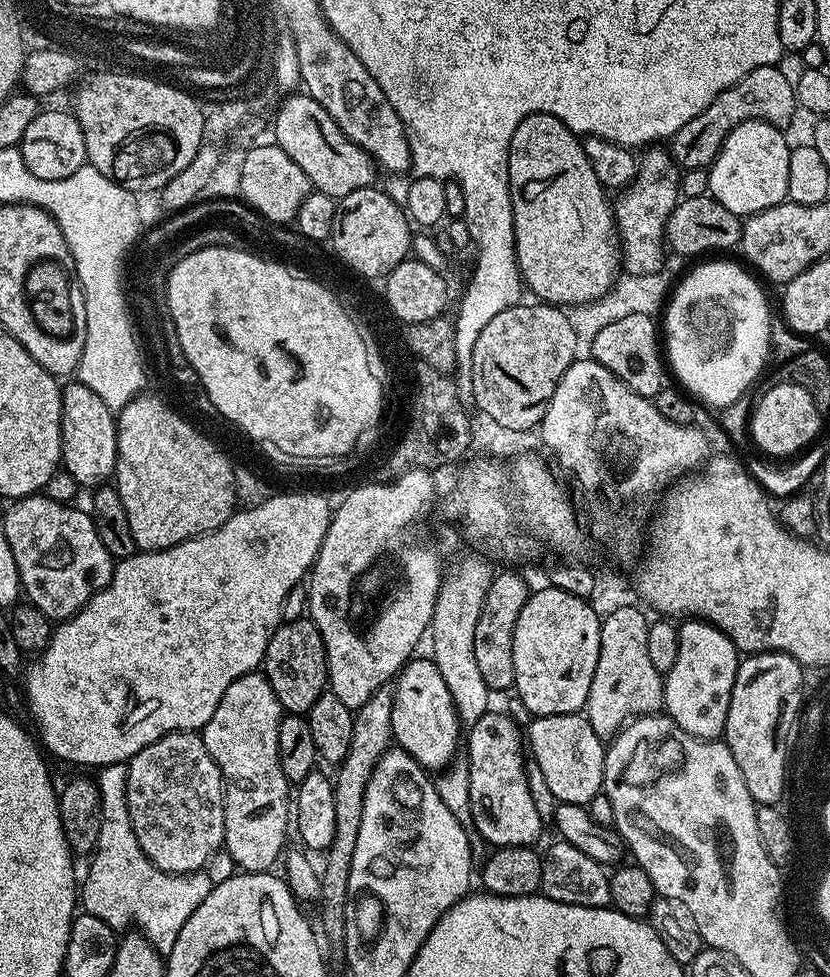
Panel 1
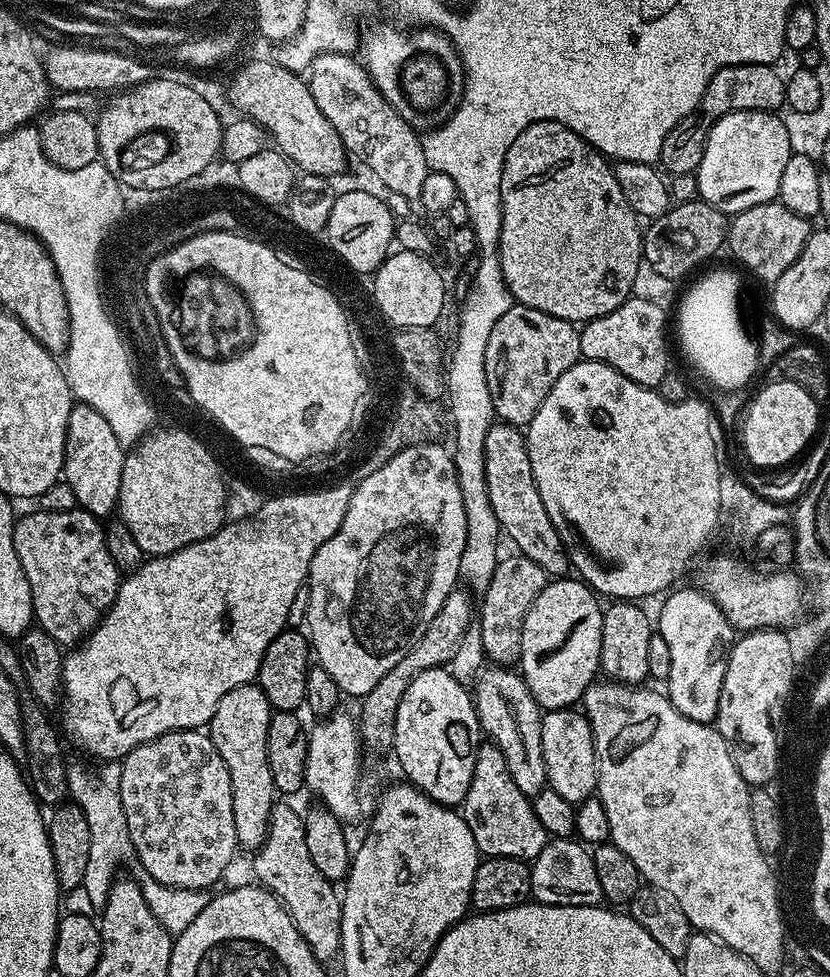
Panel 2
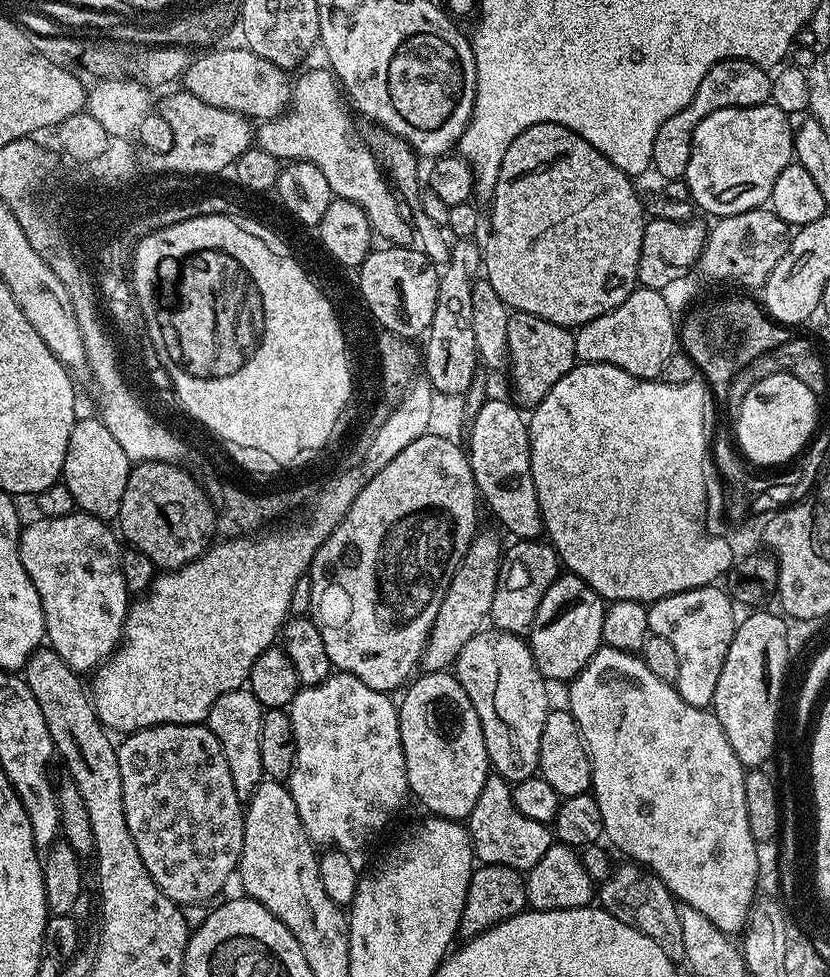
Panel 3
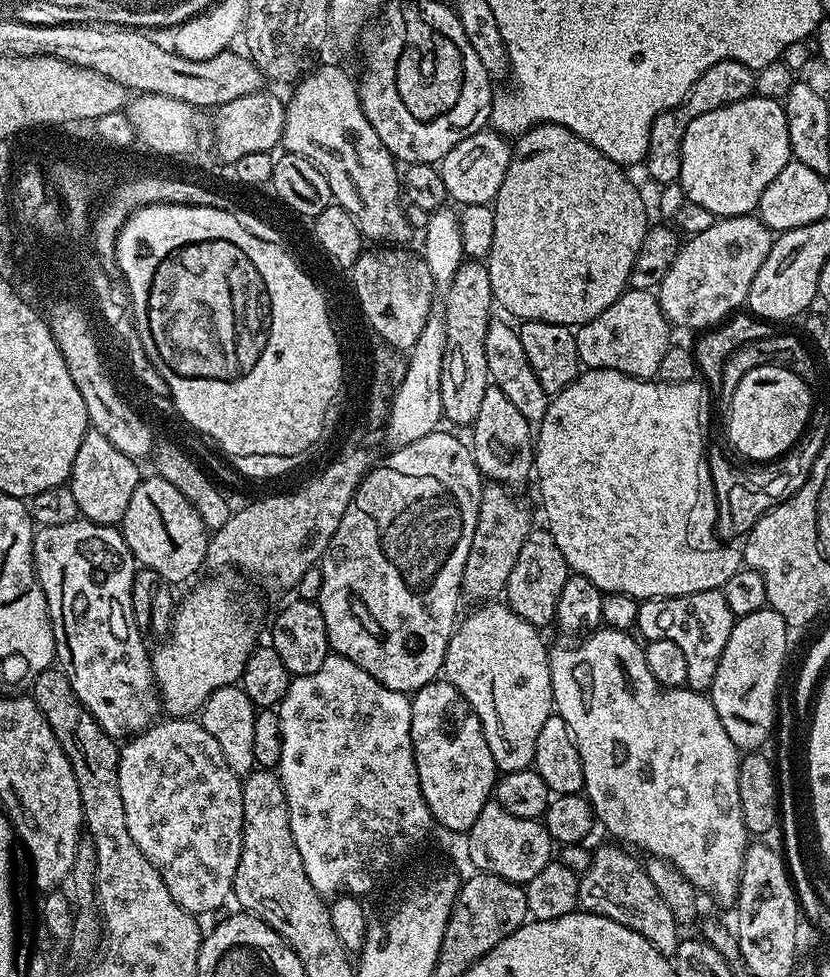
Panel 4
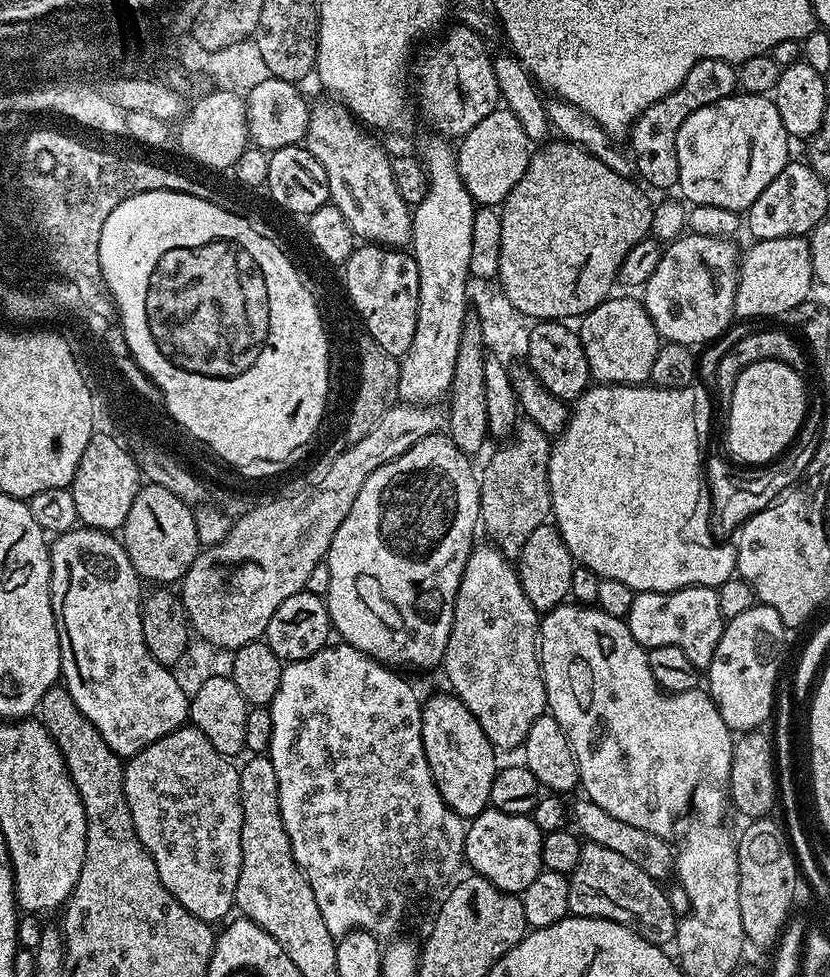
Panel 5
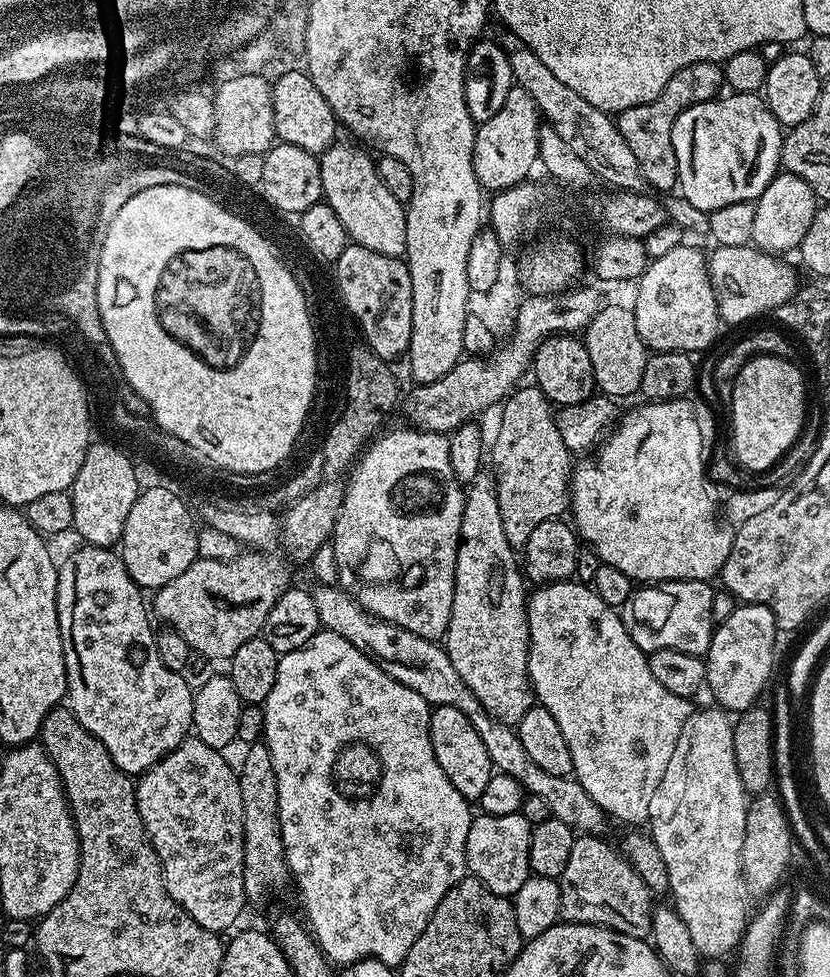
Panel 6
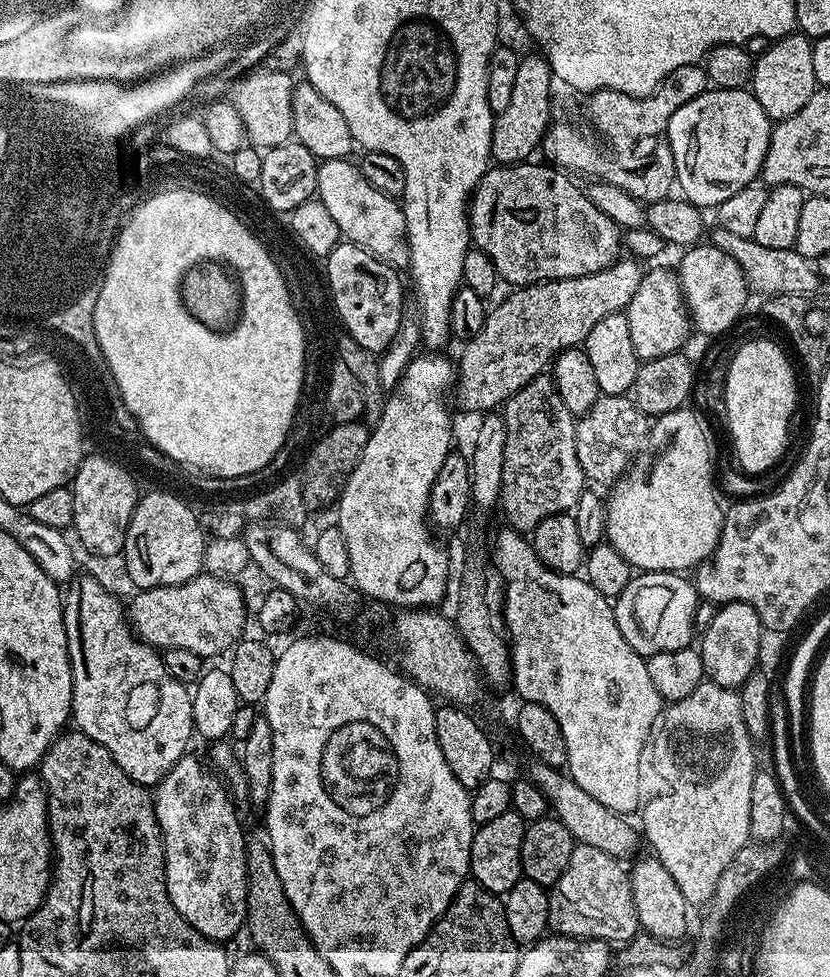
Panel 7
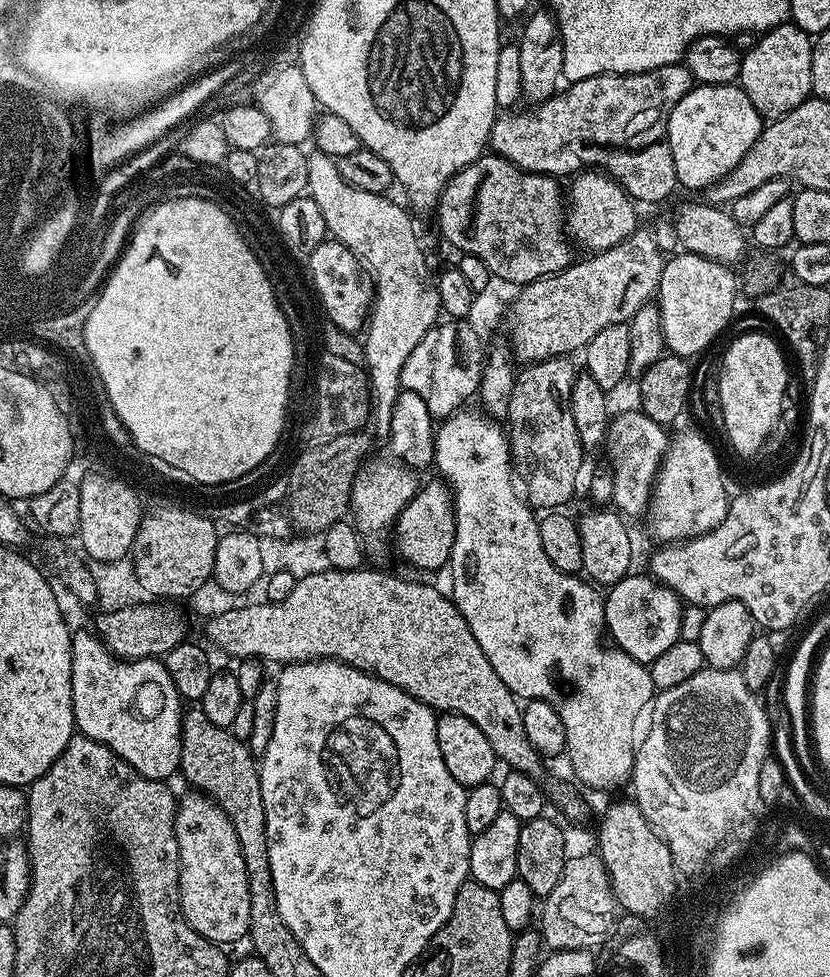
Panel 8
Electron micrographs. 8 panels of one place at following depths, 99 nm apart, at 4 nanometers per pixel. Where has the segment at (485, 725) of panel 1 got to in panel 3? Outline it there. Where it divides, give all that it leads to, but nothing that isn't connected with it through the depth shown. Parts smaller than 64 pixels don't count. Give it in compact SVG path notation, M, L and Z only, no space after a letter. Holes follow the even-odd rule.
M495 774L489 775L486 786L482 786L482 794L478 794L478 802L474 802L474 810L466 821L468 835L472 838L472 851L480 864L497 864L527 870L546 854L546 850L554 842L549 825L534 822L534 818L526 818L526 814L518 814L512 797L512 784Z

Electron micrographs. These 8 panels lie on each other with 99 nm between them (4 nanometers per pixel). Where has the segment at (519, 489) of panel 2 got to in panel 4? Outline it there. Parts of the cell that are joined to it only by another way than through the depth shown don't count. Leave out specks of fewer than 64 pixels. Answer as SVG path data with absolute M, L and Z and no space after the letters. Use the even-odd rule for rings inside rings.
M490 384L474 423L470 426L470 447L481 475L493 483L507 488L522 485L534 470L534 432L532 424L524 418L502 390Z

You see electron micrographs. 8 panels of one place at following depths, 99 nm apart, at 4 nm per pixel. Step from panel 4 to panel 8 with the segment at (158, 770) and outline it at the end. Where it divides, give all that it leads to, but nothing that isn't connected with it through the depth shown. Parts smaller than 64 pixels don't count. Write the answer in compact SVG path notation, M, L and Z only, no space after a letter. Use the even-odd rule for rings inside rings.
M188 790L184 797L182 795L179 797L174 818L174 830L178 838L178 858L180 859L180 909L184 911L186 922L194 931L202 934L202 938L211 940L213 944L229 946L228 944L234 943L235 940L243 941L247 937L250 926L250 886L246 882L246 862L242 862L242 846L238 846L238 834L234 834L234 826L230 822L230 818L226 818L222 809L203 792Z

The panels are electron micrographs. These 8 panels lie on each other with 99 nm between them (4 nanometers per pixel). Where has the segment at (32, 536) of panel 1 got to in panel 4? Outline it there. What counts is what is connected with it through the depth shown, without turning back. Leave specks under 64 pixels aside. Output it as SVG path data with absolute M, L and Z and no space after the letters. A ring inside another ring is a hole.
M78 518L74 522L66 522L62 526L40 528L32 538L32 564L36 568L38 582L46 594L46 606L48 607L48 613L52 619L52 629L54 630L58 667L61 672L66 674L70 686L74 686L74 694L78 694L82 706L86 706L86 710L90 710L90 714L98 722L98 726L102 726L102 730L106 730L106 734L112 737L113 740L120 742L125 738L131 738L143 732L145 728L149 727L157 719L158 689L156 687L156 679L152 676L150 652L147 647L144 649L146 640L140 631L140 627L136 624L134 610L132 609L132 582L138 565L132 556L132 551L126 546L123 531L111 524L95 524L83 518Z

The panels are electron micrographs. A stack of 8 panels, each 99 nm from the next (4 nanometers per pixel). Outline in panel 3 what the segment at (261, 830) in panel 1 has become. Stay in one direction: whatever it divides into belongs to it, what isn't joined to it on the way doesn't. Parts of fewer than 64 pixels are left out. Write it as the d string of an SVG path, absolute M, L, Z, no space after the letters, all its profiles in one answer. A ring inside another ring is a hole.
M247 687L235 688L218 702L210 710L206 727L218 738L222 746L222 754L226 754L226 766L230 766L230 778L234 778L234 790L242 798L247 798L254 794L254 790L259 786L260 781L265 779L262 770L262 750L258 742L262 738L262 718L265 707L254 698L254 694Z

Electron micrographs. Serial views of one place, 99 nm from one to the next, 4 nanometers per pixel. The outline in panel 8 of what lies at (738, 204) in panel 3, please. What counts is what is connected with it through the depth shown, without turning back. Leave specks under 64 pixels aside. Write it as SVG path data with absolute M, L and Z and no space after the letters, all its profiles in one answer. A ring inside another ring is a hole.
M739 83L734 84L702 84L693 87L690 94L686 94L686 98L682 98L682 102L678 102L678 106L674 106L674 110L668 116L668 134L667 140L670 142L670 150L674 154L674 170L676 171L676 179L679 187L683 188L701 188L701 190L707 190L712 185L717 184L721 178L726 174L730 174L732 170L740 162L742 158L746 158L746 152L750 150L750 146L754 146L754 142L760 137L760 129L762 127L762 117L758 109L754 106L754 102L750 102L750 98L745 94L743 88Z

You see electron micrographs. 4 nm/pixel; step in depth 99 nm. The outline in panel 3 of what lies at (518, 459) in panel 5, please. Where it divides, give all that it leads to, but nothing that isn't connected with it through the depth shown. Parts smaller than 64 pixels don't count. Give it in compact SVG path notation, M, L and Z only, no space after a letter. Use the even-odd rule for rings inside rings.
M477 531L472 537L472 545L454 570L454 578L450 578L450 586L446 590L446 598L442 598L442 606L438 606L438 618L434 618L424 654L420 657L419 667L424 672L451 669L458 654L462 654L466 647L466 642L470 642L474 634L485 631L490 620L490 606L494 606L494 586L498 586L501 559L499 538L492 532Z

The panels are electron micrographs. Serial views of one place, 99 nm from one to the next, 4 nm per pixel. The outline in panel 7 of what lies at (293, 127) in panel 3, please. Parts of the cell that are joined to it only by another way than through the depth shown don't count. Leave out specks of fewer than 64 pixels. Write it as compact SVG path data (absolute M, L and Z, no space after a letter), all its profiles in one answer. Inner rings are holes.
M351 159L325 160L319 165L316 196L326 206L326 210L330 210L330 216L334 218L334 222L338 222L338 230L345 241L362 246L366 251L372 252L378 259L386 261L397 270L409 267L406 218L401 201L382 194L382 190L374 190L374 186L370 186L370 182L362 178L359 167Z

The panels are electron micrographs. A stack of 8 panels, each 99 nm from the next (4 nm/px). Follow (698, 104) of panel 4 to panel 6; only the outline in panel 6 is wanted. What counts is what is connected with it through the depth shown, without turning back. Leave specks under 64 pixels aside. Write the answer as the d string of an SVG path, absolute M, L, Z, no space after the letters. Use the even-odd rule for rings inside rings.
M709 60L690 62L690 66L682 66L682 70L678 70L678 74L670 78L670 82L666 82L658 98L619 113L618 123L622 137L626 138L627 145L634 152L641 174L653 189L657 188L657 193L668 192L671 188L673 191L678 184L678 158L674 154L672 141L672 127L678 114L695 104L717 99L724 87L724 70L720 64Z

